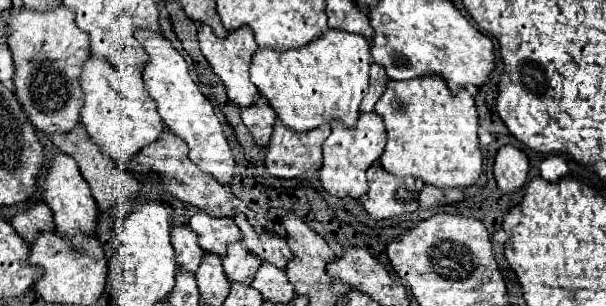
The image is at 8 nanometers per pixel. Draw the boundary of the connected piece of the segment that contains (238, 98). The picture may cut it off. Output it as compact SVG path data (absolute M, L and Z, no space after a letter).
M203 25L199 31L199 45L201 45L201 53L205 55L207 63L211 65L213 73L223 81L225 85L225 93L229 97L231 103L235 103L237 107L249 107L257 101L259 91L257 87L251 83L249 79L249 67L251 67L251 57L257 51L257 43L253 37L251 29L239 29L227 35L227 39L217 39L213 29L209 29L209 25Z

